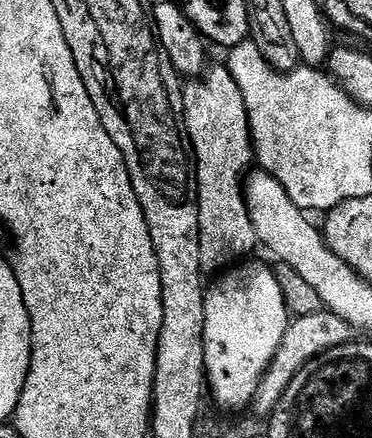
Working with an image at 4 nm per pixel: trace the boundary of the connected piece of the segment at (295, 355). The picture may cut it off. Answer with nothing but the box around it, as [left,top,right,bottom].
[251,309,355,417]

